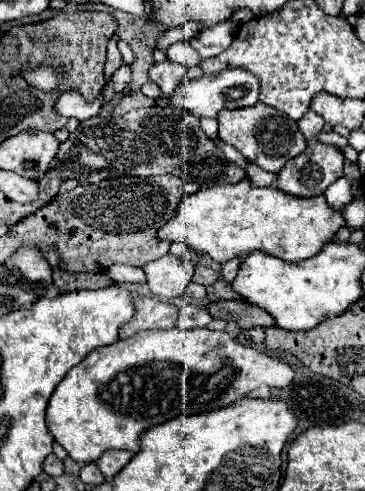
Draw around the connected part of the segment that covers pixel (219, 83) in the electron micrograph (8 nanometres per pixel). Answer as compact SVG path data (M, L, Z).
M224 69L220 71L220 75L204 75L198 81L188 81L182 83L174 95L166 97L168 105L174 109L182 109L182 111L190 111L198 117L212 117L216 119L218 113L222 111L222 107L226 109L240 109L240 107L250 107L254 103L258 103L258 79L252 73L244 73L244 69Z

